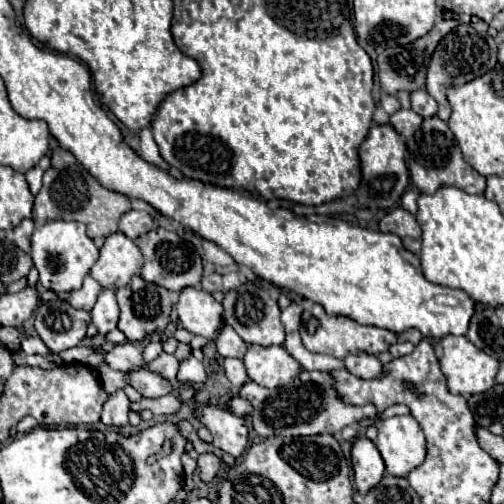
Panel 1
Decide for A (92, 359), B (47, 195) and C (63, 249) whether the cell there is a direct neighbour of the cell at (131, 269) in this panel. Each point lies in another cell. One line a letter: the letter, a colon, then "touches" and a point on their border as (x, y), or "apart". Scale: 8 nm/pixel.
A: apart
B: touches (111, 234)
C: touches (94, 262)

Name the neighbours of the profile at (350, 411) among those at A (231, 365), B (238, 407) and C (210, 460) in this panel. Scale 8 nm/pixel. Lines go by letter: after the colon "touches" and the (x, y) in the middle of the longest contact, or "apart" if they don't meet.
A: touches (242, 384)
B: touches (248, 401)
C: apart

